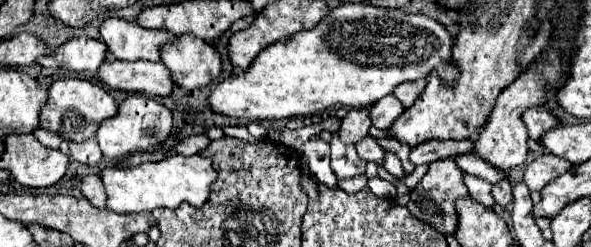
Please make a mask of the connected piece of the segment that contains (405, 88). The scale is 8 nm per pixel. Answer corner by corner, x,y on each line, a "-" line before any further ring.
417,79
417,81
413,81
413,83
401,83
401,85
393,91
393,95
403,103
405,109
409,109
409,107
417,101
417,97
419,97
421,91
425,89
425,85
427,85
425,79

